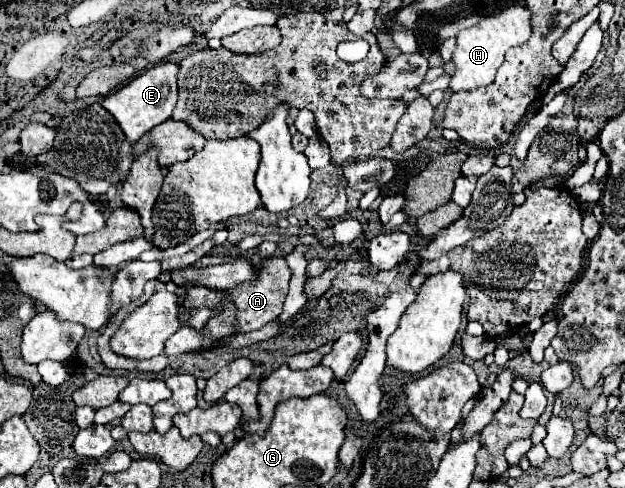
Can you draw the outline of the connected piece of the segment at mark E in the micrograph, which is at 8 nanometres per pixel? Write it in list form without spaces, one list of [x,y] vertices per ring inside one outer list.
[[[171,62],[151,66],[141,76],[133,78],[127,86],[109,94],[101,102],[101,106],[105,106],[105,110],[117,120],[117,124],[125,132],[125,138],[131,144],[135,140],[139,140],[145,132],[155,128],[157,124],[169,120],[169,116],[175,108],[175,102],[177,102],[177,70],[179,70],[177,64],[171,64]]]

